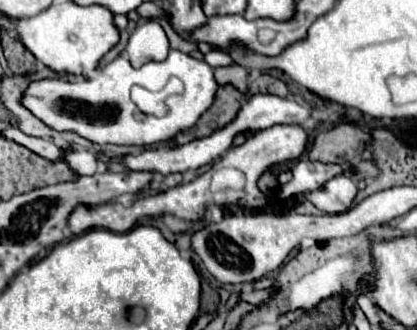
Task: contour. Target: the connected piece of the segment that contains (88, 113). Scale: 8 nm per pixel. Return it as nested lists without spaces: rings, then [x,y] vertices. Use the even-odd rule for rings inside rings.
[[[169,51],[169,57],[161,63],[147,63],[139,69],[131,67],[129,59],[119,55],[109,65],[97,69],[89,77],[77,79],[39,79],[31,81],[21,93],[21,103],[37,119],[55,131],[73,131],[93,143],[115,143],[115,145],[153,145],[161,141],[171,141],[177,133],[187,131],[213,103],[217,93],[217,81],[213,77],[213,67],[203,59],[195,59],[183,51]],[[171,77],[183,81],[185,89],[179,95],[173,95],[167,113],[163,117],[145,115],[131,101],[131,87],[165,87]]]

